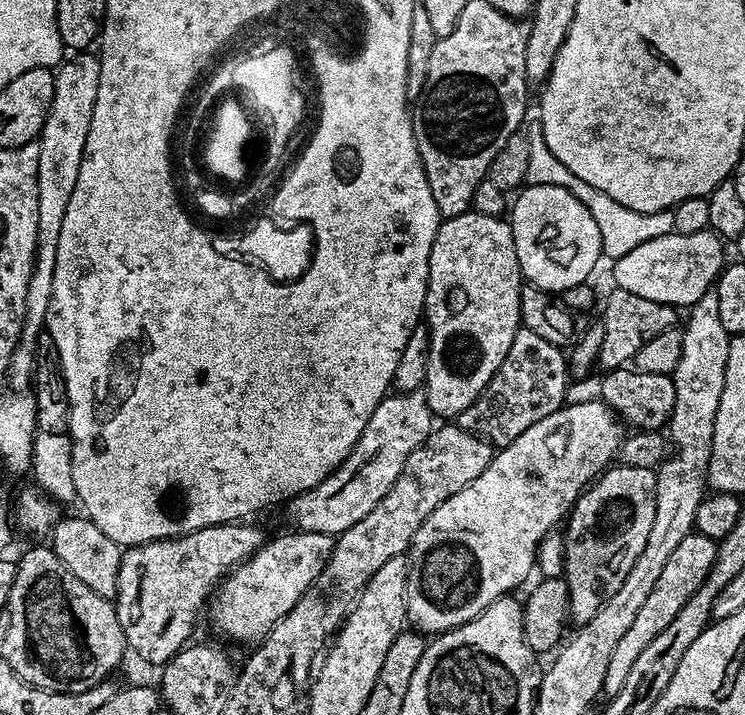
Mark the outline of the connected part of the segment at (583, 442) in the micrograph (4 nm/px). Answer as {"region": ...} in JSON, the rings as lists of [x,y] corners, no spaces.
{"region":[[[593,398],[593,400],[584,400],[581,404],[565,403],[563,407],[554,410],[552,414],[546,415],[546,418],[542,418],[540,422],[534,423],[534,426],[530,426],[528,430],[523,431],[509,445],[501,447],[493,455],[490,466],[486,466],[486,470],[482,470],[482,474],[478,474],[478,478],[474,478],[474,482],[470,482],[468,488],[462,489],[459,496],[446,498],[446,502],[442,506],[438,506],[438,510],[434,514],[430,514],[426,522],[422,522],[420,535],[413,538],[412,544],[406,553],[410,569],[410,575],[406,582],[406,606],[409,608],[407,623],[421,634],[449,632],[451,628],[457,628],[474,618],[478,618],[478,614],[482,614],[482,610],[486,610],[491,606],[499,596],[515,593],[517,591],[515,588],[531,572],[534,572],[536,568],[536,551],[540,548],[540,543],[555,529],[552,527],[559,520],[561,523],[572,511],[572,505],[575,504],[580,493],[617,459],[620,444],[624,441],[625,435],[626,432],[622,427],[620,417],[603,400]]]}

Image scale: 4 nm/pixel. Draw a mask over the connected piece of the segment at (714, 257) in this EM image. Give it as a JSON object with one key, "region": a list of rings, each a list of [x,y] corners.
{"region":[[[705,230],[696,234],[680,234],[670,231],[664,236],[650,238],[650,242],[642,242],[642,246],[634,246],[630,254],[622,254],[617,260],[611,261],[612,284],[622,290],[630,290],[630,294],[639,294],[641,298],[650,298],[650,302],[662,302],[669,304],[677,310],[684,310],[698,298],[702,298],[715,285],[716,277],[724,271],[725,241],[711,230]]]}

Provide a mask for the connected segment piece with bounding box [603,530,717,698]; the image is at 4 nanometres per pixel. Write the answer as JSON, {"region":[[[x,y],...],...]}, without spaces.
{"region":[[[694,530],[686,538],[682,538],[674,554],[670,554],[670,559],[666,562],[666,567],[662,569],[662,575],[658,577],[653,592],[647,596],[644,605],[638,609],[638,615],[634,617],[634,622],[626,630],[626,635],[618,641],[618,647],[610,658],[610,666],[606,669],[604,679],[603,695],[605,697],[611,698],[614,694],[618,694],[618,690],[622,690],[622,682],[626,682],[626,674],[630,674],[635,660],[642,655],[642,650],[646,650],[646,646],[650,646],[650,642],[654,642],[654,638],[662,634],[662,630],[666,630],[670,622],[674,622],[674,614],[678,614],[678,610],[686,606],[694,590],[702,586],[706,574],[710,574],[714,566],[716,546],[717,541],[706,538],[702,533]]]}

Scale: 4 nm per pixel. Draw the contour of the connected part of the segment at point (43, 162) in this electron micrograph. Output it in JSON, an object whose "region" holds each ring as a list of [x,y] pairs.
{"region":[[[76,54],[71,58],[73,60],[65,59],[63,63],[55,69],[54,75],[56,81],[54,82],[54,102],[50,106],[50,114],[46,118],[44,123],[44,131],[39,137],[38,143],[40,146],[40,153],[38,154],[38,242],[36,243],[36,261],[34,262],[34,270],[30,274],[30,286],[26,292],[26,314],[24,315],[24,325],[22,326],[22,334],[20,335],[20,341],[18,346],[14,350],[14,354],[10,358],[10,366],[8,367],[8,375],[6,377],[6,383],[9,389],[20,390],[25,387],[32,379],[32,372],[36,369],[36,350],[38,347],[38,341],[41,339],[42,333],[46,328],[46,321],[48,318],[48,307],[50,306],[50,294],[54,290],[54,266],[56,265],[56,259],[58,258],[58,234],[62,230],[62,218],[66,218],[66,206],[70,206],[70,197],[74,195],[74,186],[78,183],[78,170],[82,166],[82,158],[84,157],[84,151],[86,150],[86,134],[90,134],[90,118],[94,114],[94,102],[98,98],[98,78],[100,77],[100,62],[95,55],[92,54]]]}

